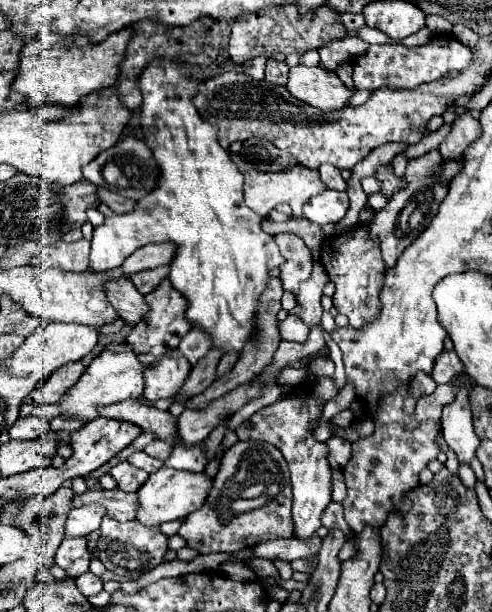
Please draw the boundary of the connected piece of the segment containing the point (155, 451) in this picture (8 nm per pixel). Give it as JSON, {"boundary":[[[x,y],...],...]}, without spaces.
{"boundary":[[[154,440],[154,442],[150,442],[150,444],[144,448],[144,452],[146,452],[148,456],[152,456],[152,458],[166,460],[166,458],[168,458],[168,454],[172,452],[172,446],[170,446],[170,444],[166,444],[166,442]]]}

